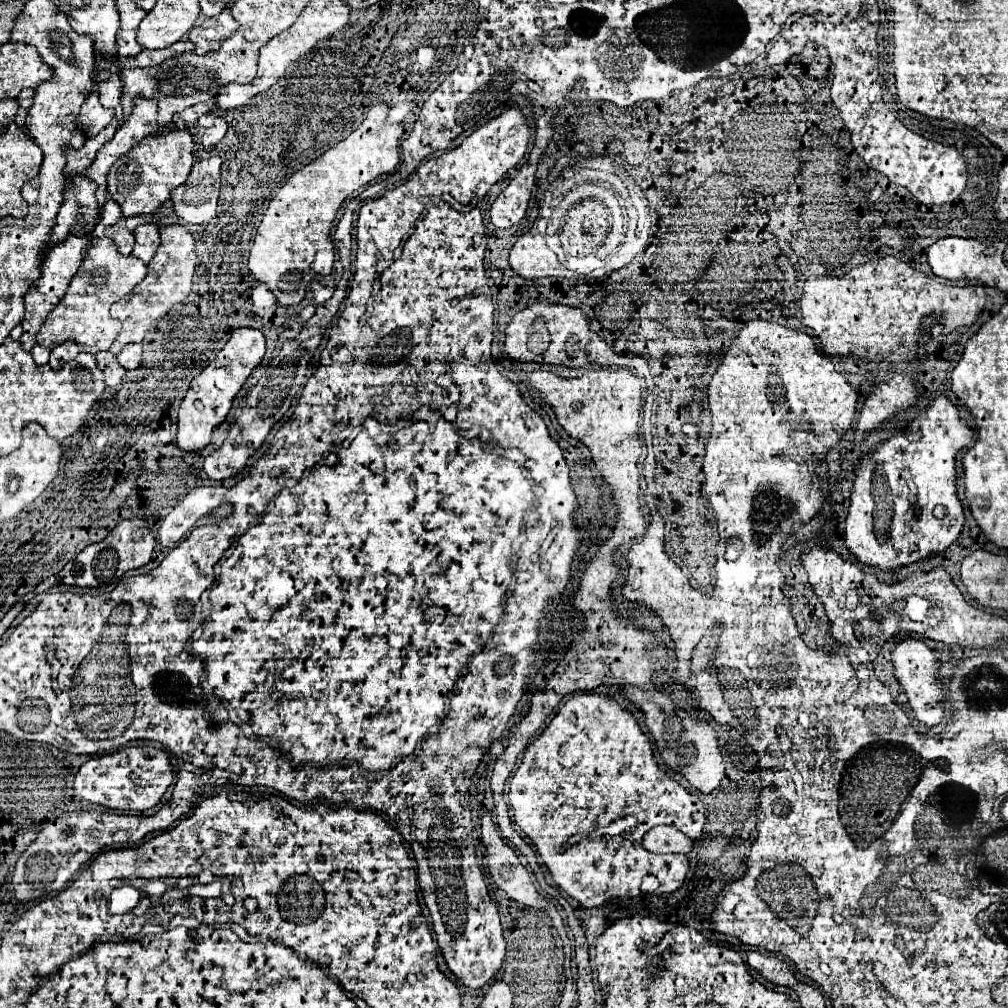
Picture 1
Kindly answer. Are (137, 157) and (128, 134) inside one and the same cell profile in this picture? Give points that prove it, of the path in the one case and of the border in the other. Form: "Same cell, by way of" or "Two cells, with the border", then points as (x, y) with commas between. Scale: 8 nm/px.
Two cells, with the border (107, 193), (106, 176), (111, 165), (119, 157), (126, 155), (145, 137), (158, 133)

